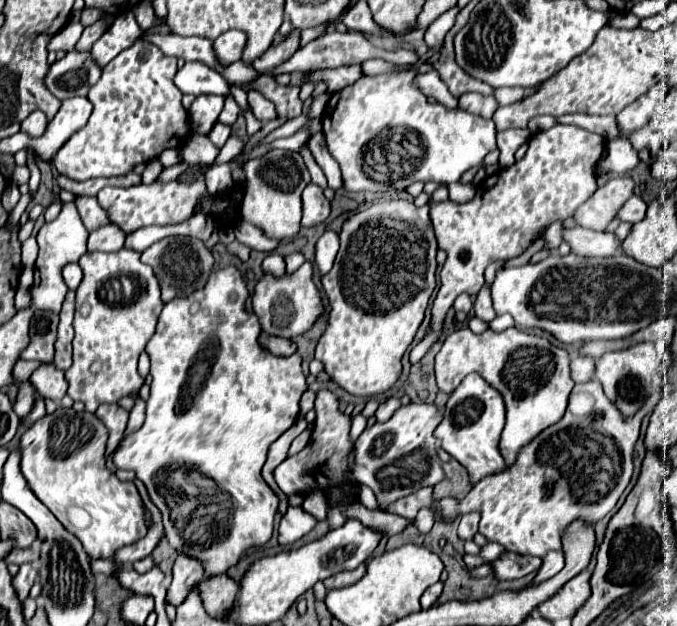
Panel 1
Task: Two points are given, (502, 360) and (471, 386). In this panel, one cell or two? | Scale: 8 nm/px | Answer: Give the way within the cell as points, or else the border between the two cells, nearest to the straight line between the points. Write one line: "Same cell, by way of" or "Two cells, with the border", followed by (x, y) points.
Two cells, with the border (450, 395), (469, 374), (477, 373), (479, 378), (482, 378), (491, 388), (496, 389), (496, 391), (502, 394), (506, 408), (505, 427), (502, 432)

